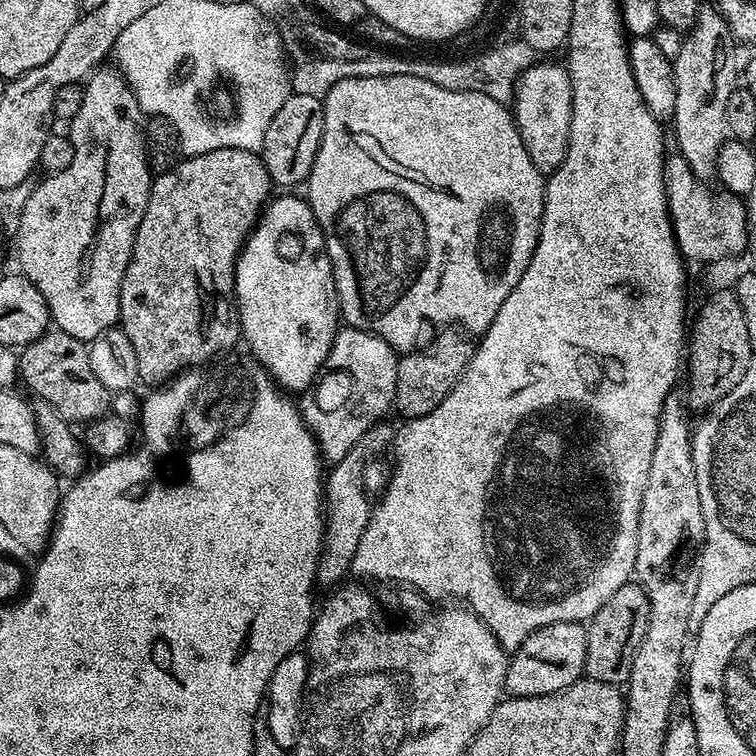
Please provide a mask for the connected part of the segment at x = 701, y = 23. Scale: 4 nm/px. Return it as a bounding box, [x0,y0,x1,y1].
[670,6,738,182]

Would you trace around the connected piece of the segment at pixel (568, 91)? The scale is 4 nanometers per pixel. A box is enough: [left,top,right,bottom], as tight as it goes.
[510,63,572,174]

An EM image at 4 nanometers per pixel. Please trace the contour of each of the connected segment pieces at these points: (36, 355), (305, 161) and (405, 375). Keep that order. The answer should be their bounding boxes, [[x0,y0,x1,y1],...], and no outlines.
[[18,330,110,426],[259,92,324,190],[395,330,474,420]]

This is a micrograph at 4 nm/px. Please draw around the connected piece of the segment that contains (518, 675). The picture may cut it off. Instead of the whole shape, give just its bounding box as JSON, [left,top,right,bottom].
[504,622,588,697]

